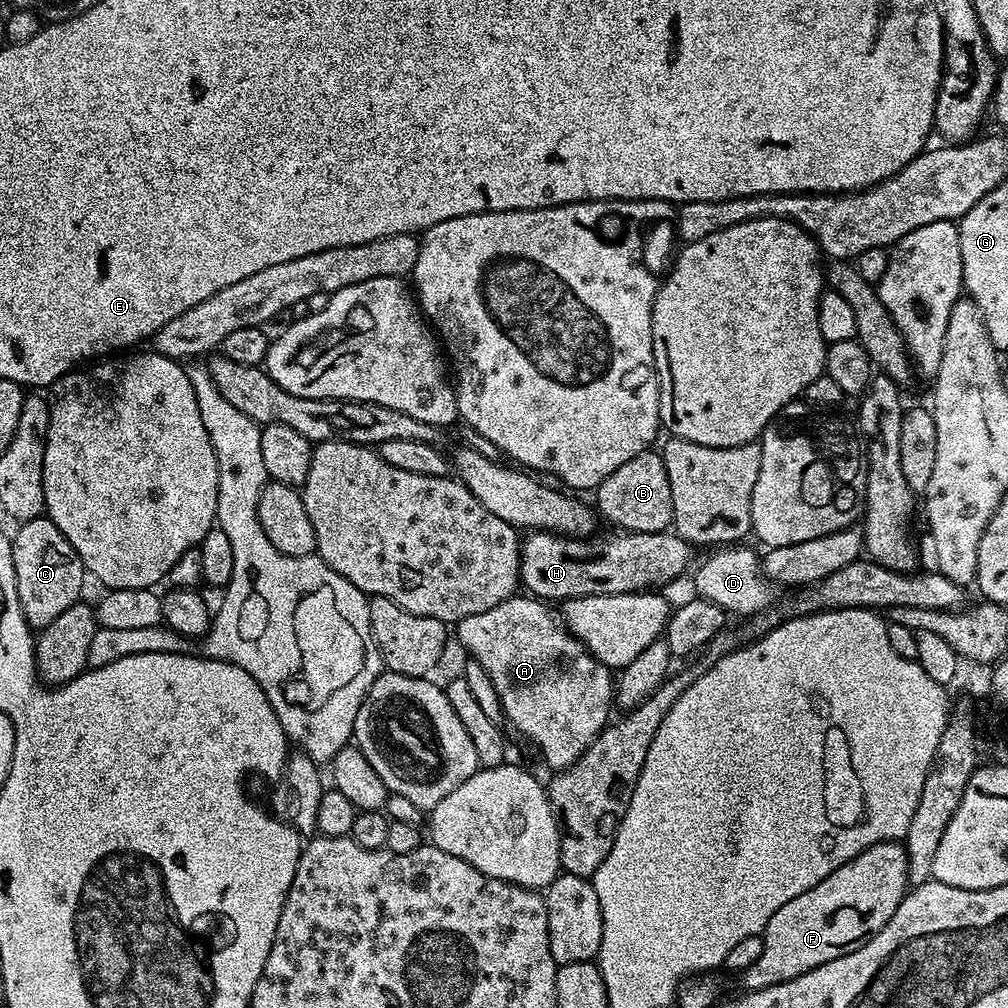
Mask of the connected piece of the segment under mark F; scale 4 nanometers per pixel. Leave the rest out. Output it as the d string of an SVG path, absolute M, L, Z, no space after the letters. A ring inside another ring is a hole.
M887 840L862 850L862 854L838 866L838 870L834 870L830 878L822 878L818 886L806 890L806 894L798 894L798 898L786 902L786 906L782 906L782 910L778 910L778 914L770 918L762 933L764 945L758 962L745 968L742 973L745 984L743 987L747 991L757 992L766 986L778 986L778 982L790 982L790 978L798 978L798 974L806 974L806 970L814 966L834 962L834 958L842 958L842 954L858 950L868 937L886 926L909 888L908 854L903 843Z

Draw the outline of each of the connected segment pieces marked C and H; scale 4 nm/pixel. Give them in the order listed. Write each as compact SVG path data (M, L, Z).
M47 515L25 520L19 527L16 536L14 532L11 537L18 602L28 620L28 627L41 630L81 599L80 591L86 581L84 563L82 558L78 558L74 546L66 542L66 534L62 534L62 530L58 530L58 526L54 526Z
M532 530L523 537L520 546L520 583L533 597L539 598L545 602L563 602L565 600L573 600L579 596L609 596L610 594L626 594L627 592L642 592L651 589L653 586L660 586L656 584L668 584L671 580L676 580L684 571L693 563L692 552L694 552L693 545L688 541L683 540L682 537L676 535L675 531L669 530L667 532L626 532L612 530L609 536L600 536L601 534L593 534L587 538L577 538L575 536L561 536L554 532L542 532L539 530Z

